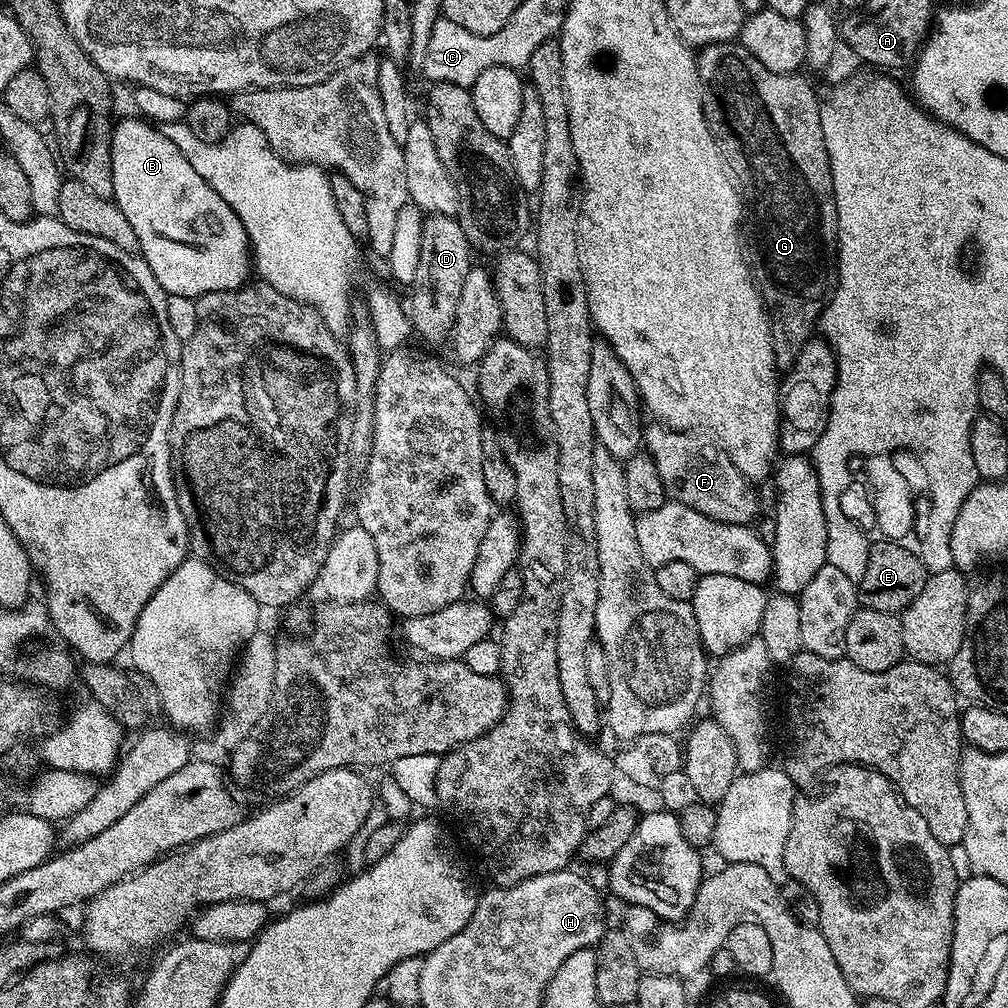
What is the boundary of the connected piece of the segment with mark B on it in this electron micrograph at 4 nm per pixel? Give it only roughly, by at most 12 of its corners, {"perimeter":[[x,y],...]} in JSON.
{"perimeter":[[143,118],[112,129],[116,205],[168,296],[249,283],[231,206]]}

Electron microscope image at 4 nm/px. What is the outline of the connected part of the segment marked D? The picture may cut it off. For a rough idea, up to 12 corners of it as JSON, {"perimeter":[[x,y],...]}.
{"perimeter":[[428,214],[406,311],[449,343],[474,249],[456,216]]}

